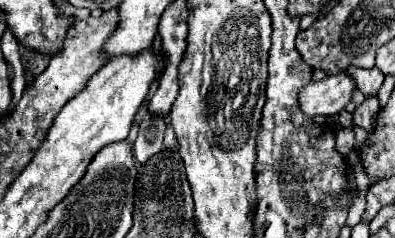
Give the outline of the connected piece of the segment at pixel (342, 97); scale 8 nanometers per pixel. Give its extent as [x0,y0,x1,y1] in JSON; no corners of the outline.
[299,72,355,118]

